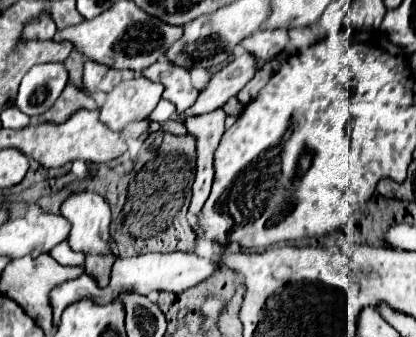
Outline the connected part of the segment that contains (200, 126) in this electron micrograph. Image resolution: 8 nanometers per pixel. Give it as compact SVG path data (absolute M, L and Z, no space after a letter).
M218 109L216 113L200 115L188 119L188 133L196 139L196 173L194 173L194 183L192 183L192 201L188 207L188 221L194 225L198 211L206 197L210 195L212 187L212 155L220 143L220 137L224 133L224 117L226 113Z

